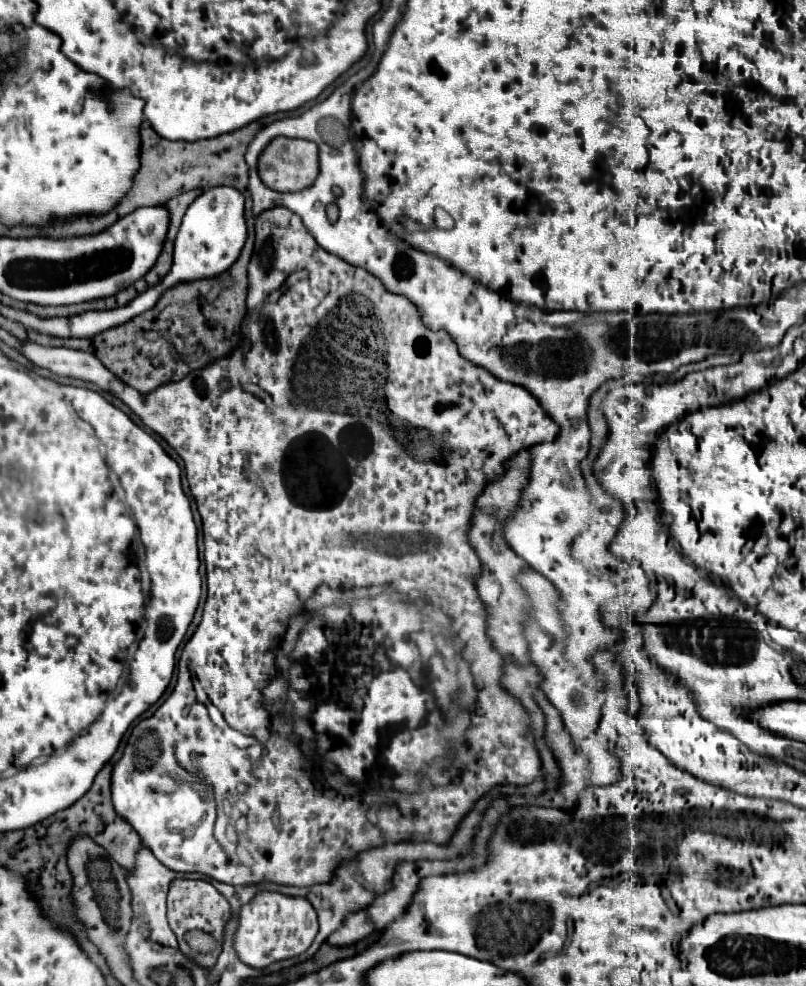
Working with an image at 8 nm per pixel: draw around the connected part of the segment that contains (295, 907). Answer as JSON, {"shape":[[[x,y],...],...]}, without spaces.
{"shape":[[[259,891],[249,903],[239,909],[239,925],[233,935],[233,949],[237,957],[257,969],[267,967],[273,961],[297,957],[309,949],[317,935],[317,913],[313,905],[303,897],[289,897],[277,891]]]}

